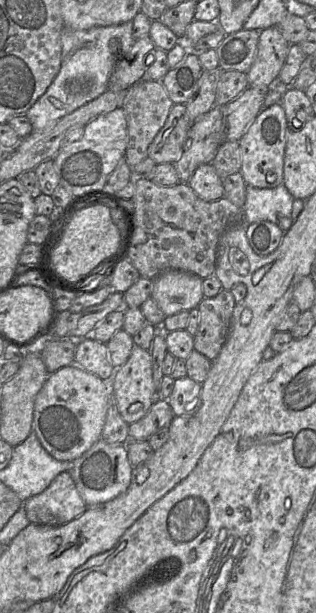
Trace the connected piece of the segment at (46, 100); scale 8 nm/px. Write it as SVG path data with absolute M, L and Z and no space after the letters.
M133 23L98 26L87 30L63 28L61 34L61 67L46 92L26 112L32 132L52 127L60 118L98 98L108 90L109 78L118 60L133 46Z

